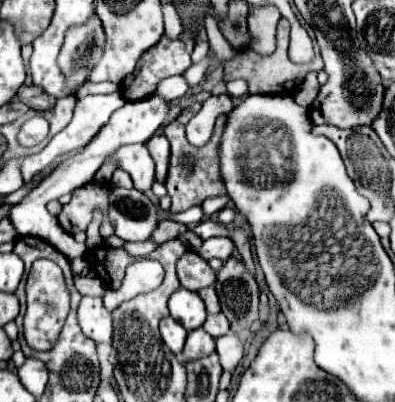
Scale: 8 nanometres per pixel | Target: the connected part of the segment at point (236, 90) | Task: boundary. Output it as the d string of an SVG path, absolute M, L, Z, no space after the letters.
M232 80L232 82L228 82L226 90L228 90L228 96L232 96L232 98L240 98L240 96L248 94L248 88L246 88L244 80Z

